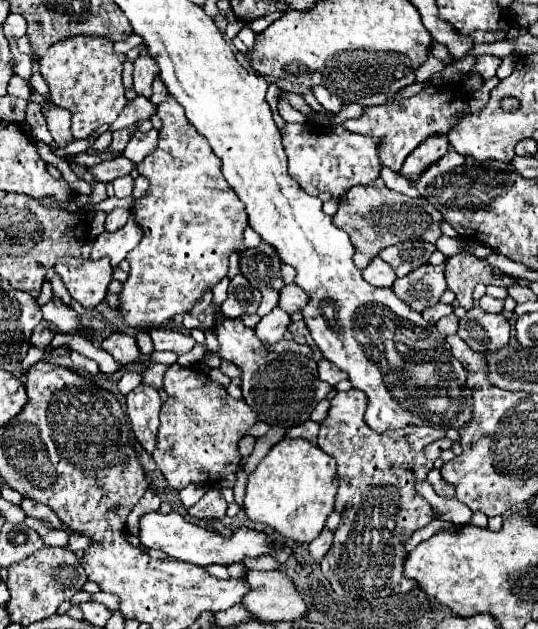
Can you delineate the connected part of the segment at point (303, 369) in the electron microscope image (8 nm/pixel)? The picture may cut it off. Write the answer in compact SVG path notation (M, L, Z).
M222 312L214 314L214 334L220 344L220 358L234 362L238 368L242 368L242 394L246 404L258 412L258 418L262 422L268 422L270 426L282 424L282 426L294 426L310 418L310 412L316 408L316 404L326 398L330 392L330 384L318 380L316 362L312 358L306 358L302 354L294 352L270 352L262 346L262 342L254 336L254 330L244 326L240 318L226 318Z

